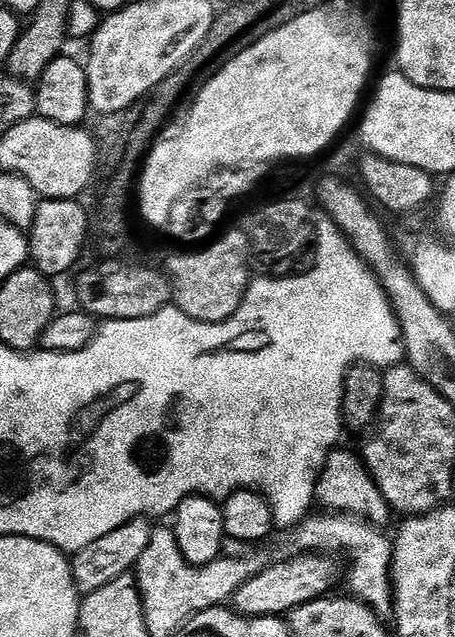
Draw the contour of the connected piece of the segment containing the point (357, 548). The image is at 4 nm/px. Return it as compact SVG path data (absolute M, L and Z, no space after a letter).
M318 512L307 516L303 522L293 527L294 542L302 552L329 552L338 556L343 550L350 557L349 593L375 614L386 616L394 605L392 589L392 567L394 564L394 547L383 531L367 521L353 516L350 512Z

